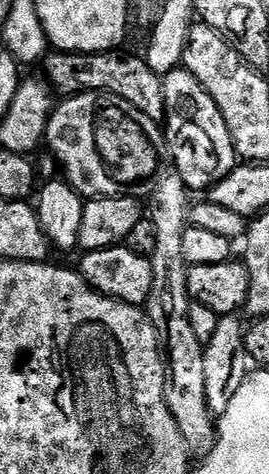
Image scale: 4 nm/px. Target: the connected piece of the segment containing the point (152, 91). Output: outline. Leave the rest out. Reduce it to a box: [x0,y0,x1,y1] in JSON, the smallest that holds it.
[42,51,164,123]

